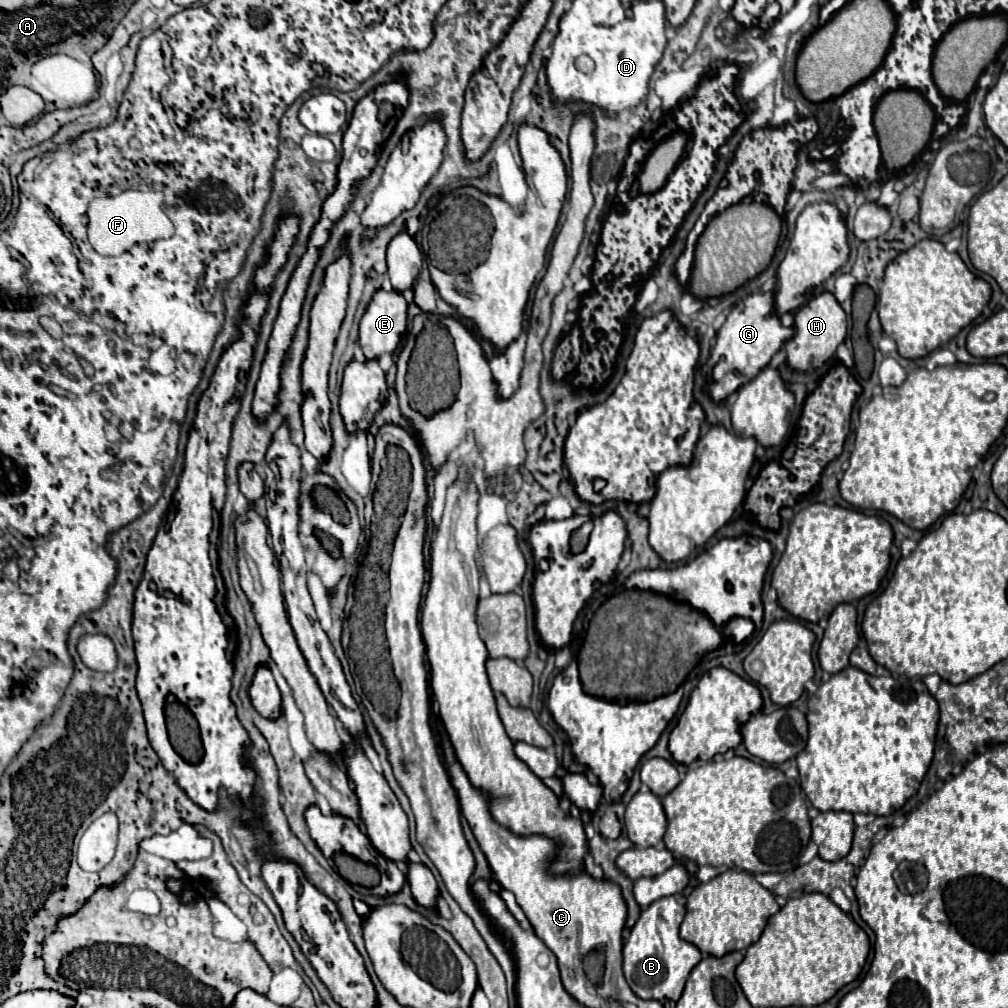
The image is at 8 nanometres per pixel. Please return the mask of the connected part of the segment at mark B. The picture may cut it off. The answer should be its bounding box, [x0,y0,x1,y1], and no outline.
[624,897,702,1001]

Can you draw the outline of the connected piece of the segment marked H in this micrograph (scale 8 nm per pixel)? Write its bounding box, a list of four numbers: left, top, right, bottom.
[784,291,848,371]

